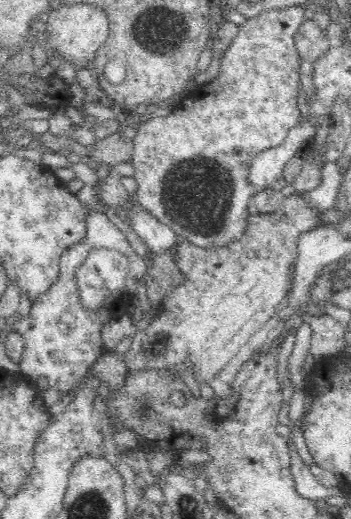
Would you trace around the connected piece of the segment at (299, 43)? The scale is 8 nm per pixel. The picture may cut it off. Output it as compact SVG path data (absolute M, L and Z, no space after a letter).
M303 20L294 42L301 59L310 63L317 61L334 44L313 20Z

